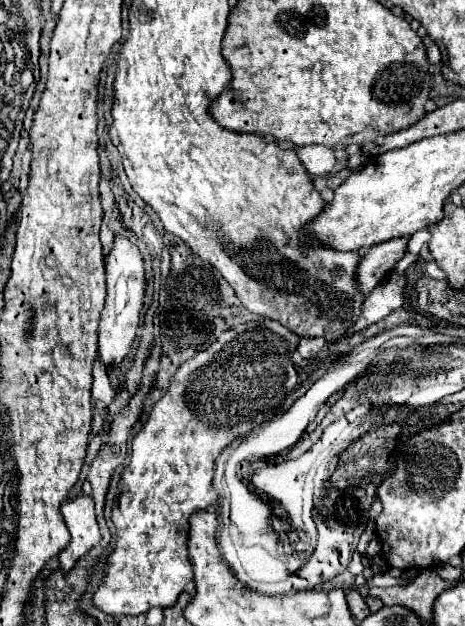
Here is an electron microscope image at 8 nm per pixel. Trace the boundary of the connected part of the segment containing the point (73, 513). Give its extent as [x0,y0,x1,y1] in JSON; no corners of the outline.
[59,493,101,571]

